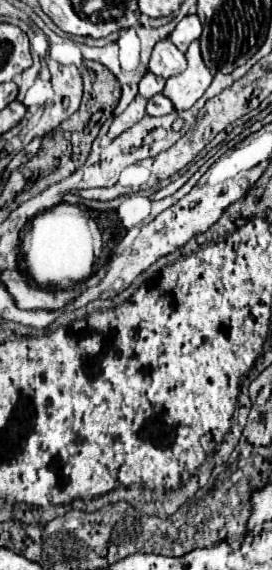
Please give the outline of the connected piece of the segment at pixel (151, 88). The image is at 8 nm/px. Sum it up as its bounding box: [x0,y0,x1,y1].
[139,72,165,98]

